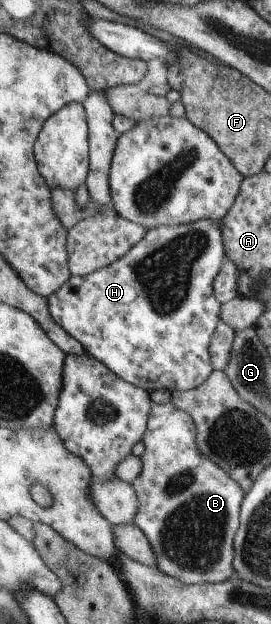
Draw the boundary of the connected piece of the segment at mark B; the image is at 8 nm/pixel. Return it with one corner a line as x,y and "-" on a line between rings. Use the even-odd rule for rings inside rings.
154,403
149,410
149,426
142,435
144,453
140,455
142,471
140,477
131,483
138,509
134,515
136,525
152,545
156,565
164,575
178,579
180,583
221,583
234,576
232,569
232,537
238,528
239,510
244,491
232,476
226,475
222,467
212,463
198,451
197,428
186,411
180,411
173,404

